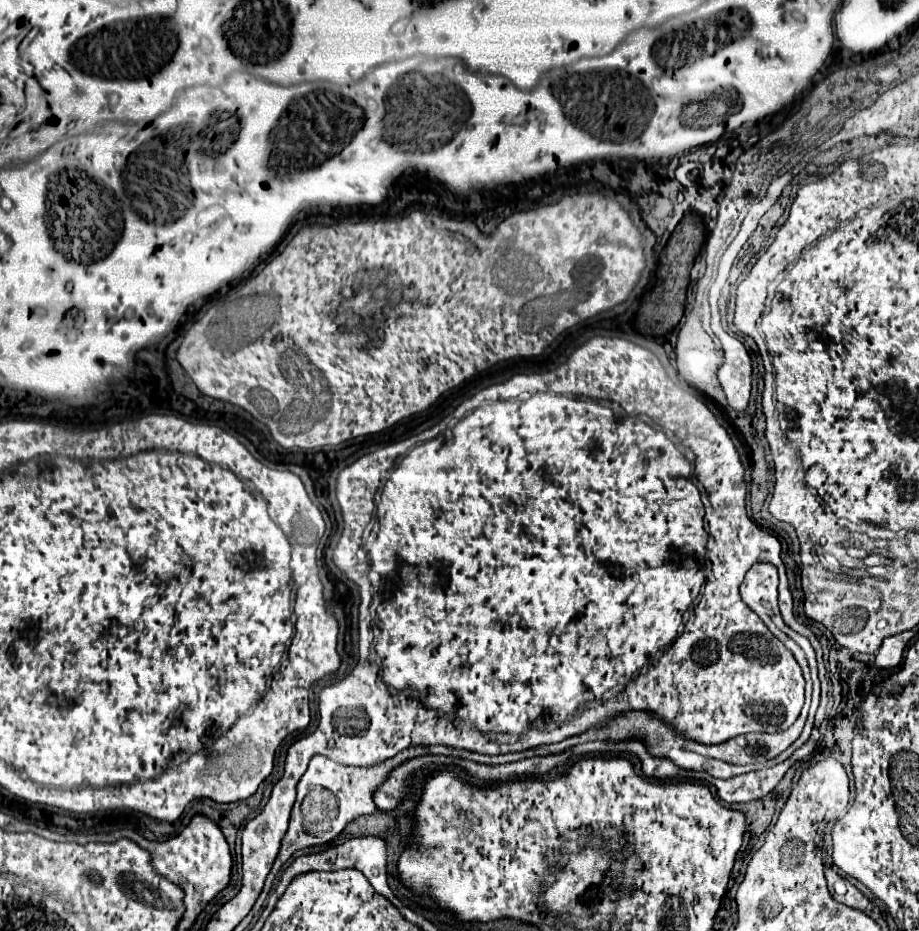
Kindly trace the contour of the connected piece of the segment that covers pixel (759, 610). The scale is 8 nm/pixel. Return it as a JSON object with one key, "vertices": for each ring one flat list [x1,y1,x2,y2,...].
{"vertices":[[759,562,749,568,739,592,743,602,765,622,765,626,775,634,779,628,773,624,773,620,767,614,767,608,763,602,773,602,777,600,777,568,767,562]]}

